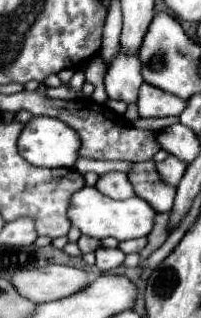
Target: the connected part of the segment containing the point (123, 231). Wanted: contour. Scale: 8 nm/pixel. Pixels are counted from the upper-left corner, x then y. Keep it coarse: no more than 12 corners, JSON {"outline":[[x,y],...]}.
{"outline":[[84,185],[70,197],[70,223],[94,239],[152,231],[152,207]]}

